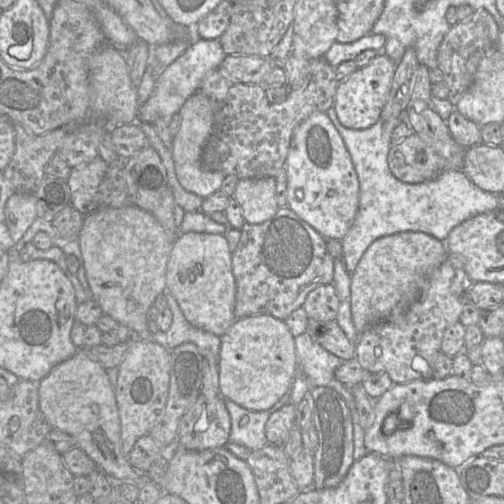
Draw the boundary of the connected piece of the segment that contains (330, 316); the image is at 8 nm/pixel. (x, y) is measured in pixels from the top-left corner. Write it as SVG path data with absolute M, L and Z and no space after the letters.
M333 284L321 285L309 292L302 308L308 319L322 322L336 320L339 299Z

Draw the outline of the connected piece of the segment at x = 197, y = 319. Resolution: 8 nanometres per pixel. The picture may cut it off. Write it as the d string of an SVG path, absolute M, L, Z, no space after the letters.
M199 232L179 233L173 241L170 256L166 267L166 290L176 299L186 320L193 326L210 332L218 337L222 337L235 320L234 307L236 302L236 283L232 272L232 252L229 249L228 241L225 235L209 234Z

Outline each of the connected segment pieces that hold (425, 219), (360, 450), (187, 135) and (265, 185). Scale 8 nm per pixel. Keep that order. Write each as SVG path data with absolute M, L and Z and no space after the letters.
M333 106L326 113L344 141L359 181L357 215L341 240L342 258L349 273L354 272L368 247L381 237L418 231L445 242L454 227L497 207L500 201L499 193L480 189L463 170L443 171L430 180L416 184L404 183L394 177L387 161L392 146L391 136L395 127L406 120L407 111L395 120L379 118L374 125L363 130L343 126Z
M307 332L295 337L294 342L298 369L306 377L310 387L329 387L335 390L345 401L353 424L353 458L354 460L362 458L368 453L364 445L365 431L359 425L359 416L351 387L344 385L335 378L335 370L346 361L326 351L314 342Z
M197 91L189 97L179 111L181 125L173 137L172 156L177 180L188 192L206 198L221 189L225 174L206 168L202 162L202 151L208 140L213 126L214 111L211 100Z
M274 177L241 179L232 196L239 203L244 221L248 224L264 223L279 209Z

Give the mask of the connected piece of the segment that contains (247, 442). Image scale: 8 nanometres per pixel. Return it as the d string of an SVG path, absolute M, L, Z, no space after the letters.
M292 385L271 408L264 411L250 411L230 399L224 399L230 416L231 428L228 442L258 450L268 444L265 435L265 425L271 414L285 406L290 401Z

